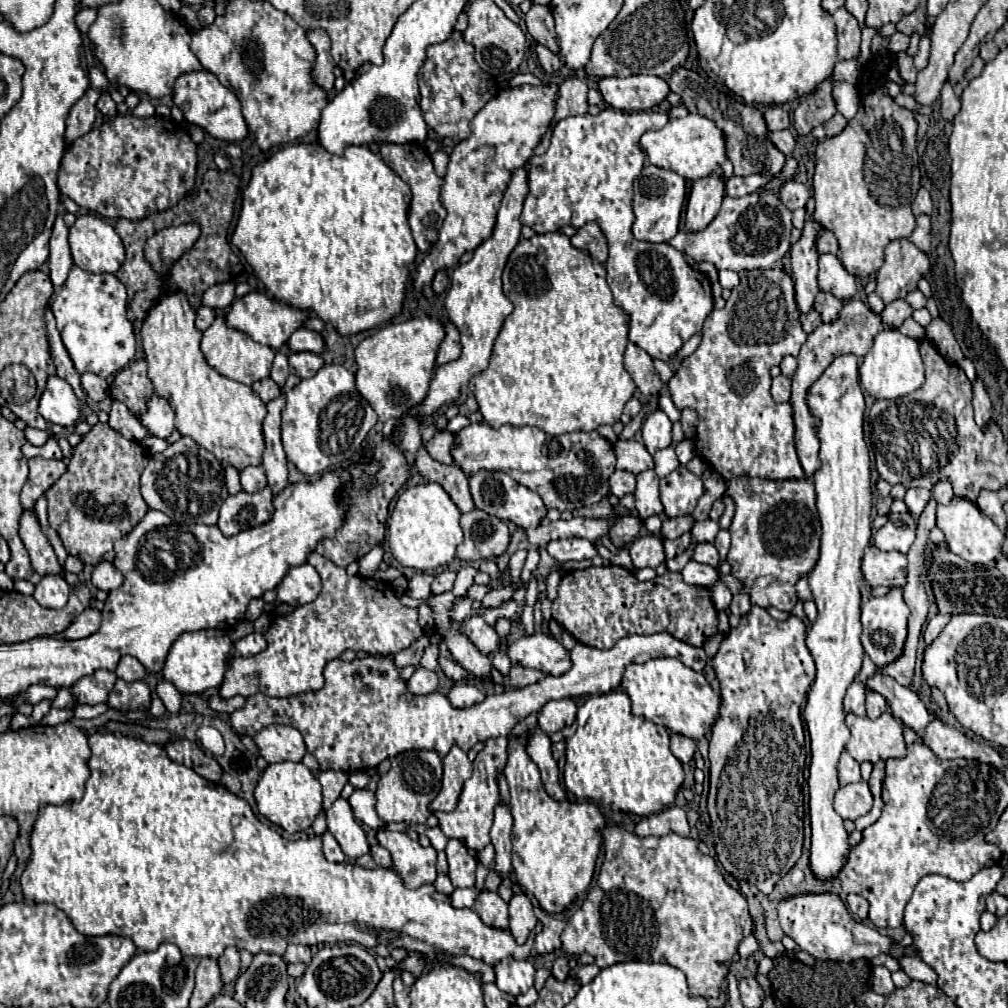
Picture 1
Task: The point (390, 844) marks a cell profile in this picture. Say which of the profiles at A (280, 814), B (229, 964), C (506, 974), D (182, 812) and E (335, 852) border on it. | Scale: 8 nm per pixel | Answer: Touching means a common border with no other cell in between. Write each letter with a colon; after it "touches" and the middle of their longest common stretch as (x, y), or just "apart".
A: apart
B: apart
C: apart
D: touches (404, 884)
E: apart

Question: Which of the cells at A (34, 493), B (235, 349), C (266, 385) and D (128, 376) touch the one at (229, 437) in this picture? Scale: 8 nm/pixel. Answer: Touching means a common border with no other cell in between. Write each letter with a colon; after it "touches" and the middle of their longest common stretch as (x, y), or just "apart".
A: apart
B: touches (214, 368)
C: touches (257, 395)
D: touches (148, 375)

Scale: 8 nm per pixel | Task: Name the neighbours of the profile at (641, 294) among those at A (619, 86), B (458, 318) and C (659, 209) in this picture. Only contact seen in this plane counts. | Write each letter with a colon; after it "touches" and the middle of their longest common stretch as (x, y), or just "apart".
A: touches (631, 111)
B: touches (525, 196)
C: touches (635, 216)

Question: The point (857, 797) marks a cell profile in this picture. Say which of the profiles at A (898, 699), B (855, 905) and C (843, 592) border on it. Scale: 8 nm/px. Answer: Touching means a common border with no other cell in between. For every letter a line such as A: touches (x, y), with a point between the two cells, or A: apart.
A: apart
B: apart
C: touches (834, 807)

